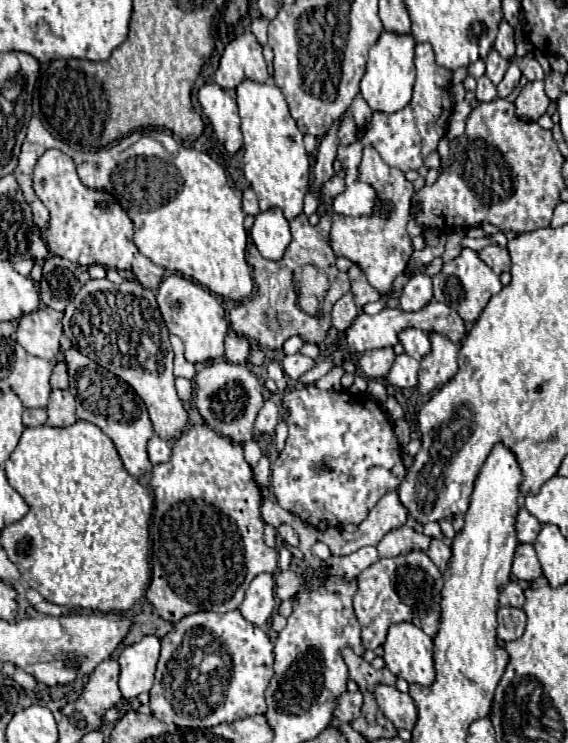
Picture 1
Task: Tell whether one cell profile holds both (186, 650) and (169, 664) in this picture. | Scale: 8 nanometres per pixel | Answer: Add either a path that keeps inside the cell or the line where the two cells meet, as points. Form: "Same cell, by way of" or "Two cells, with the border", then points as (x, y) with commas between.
Same cell, by way of (179, 660)

